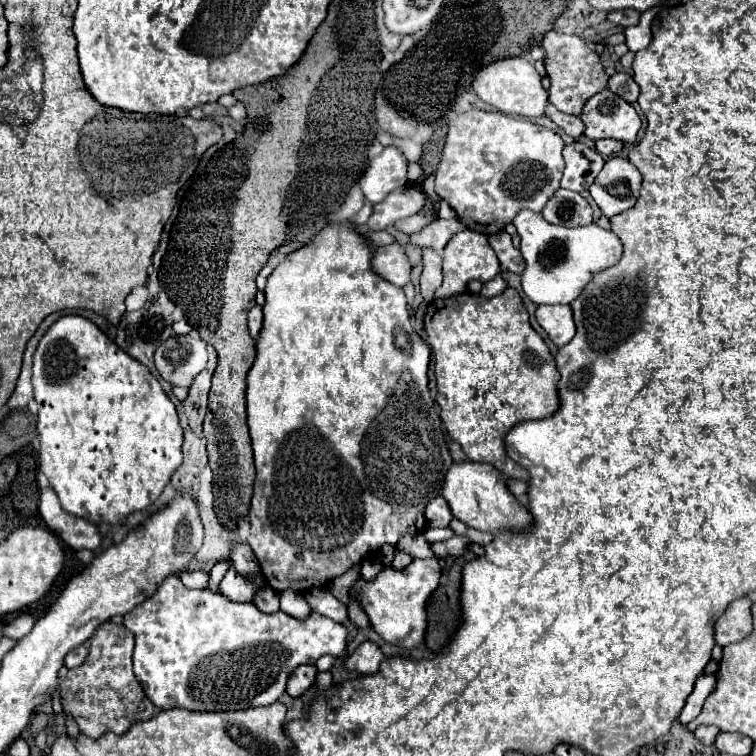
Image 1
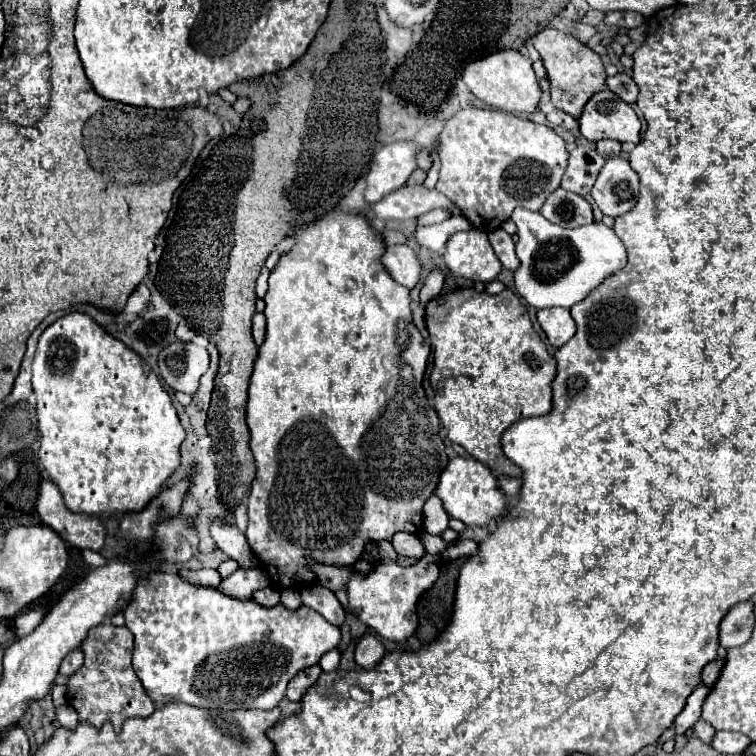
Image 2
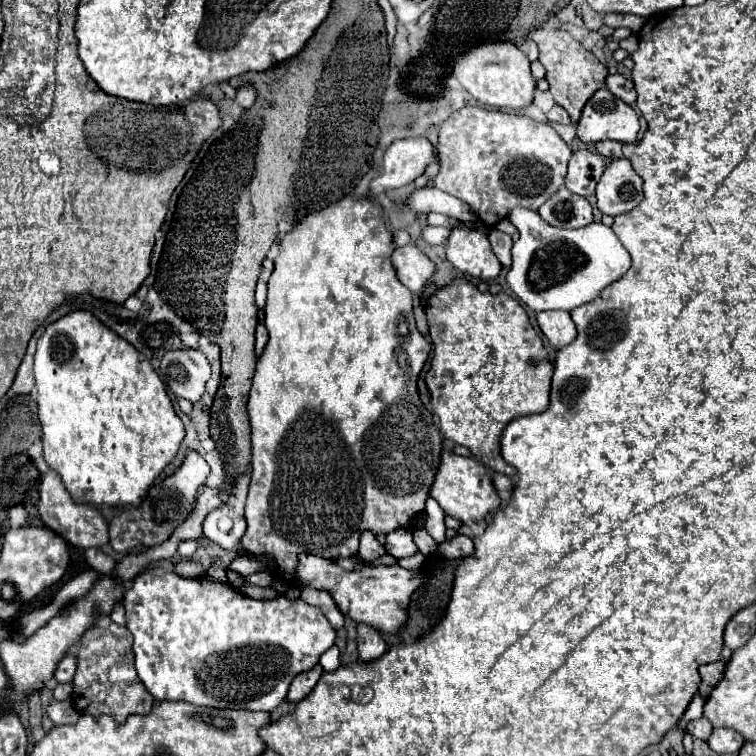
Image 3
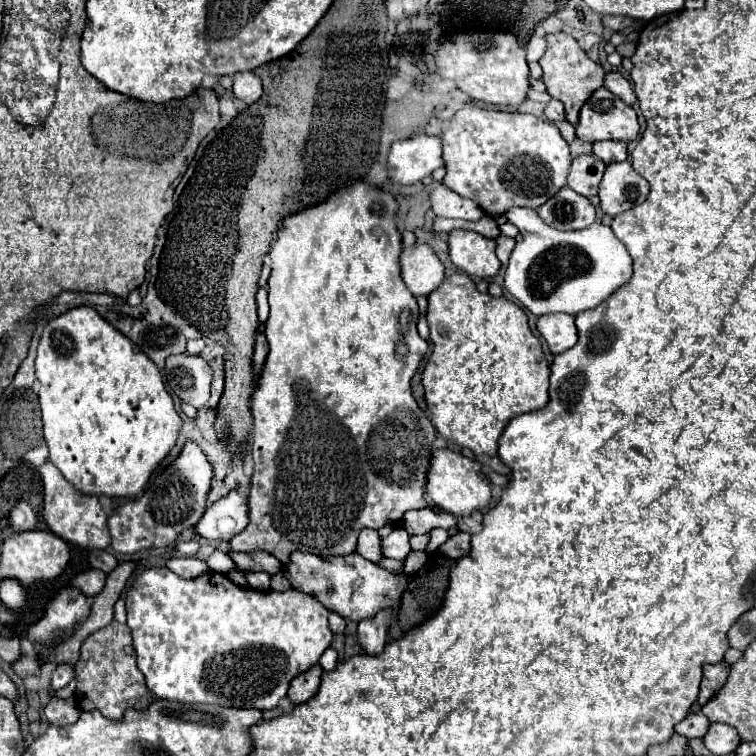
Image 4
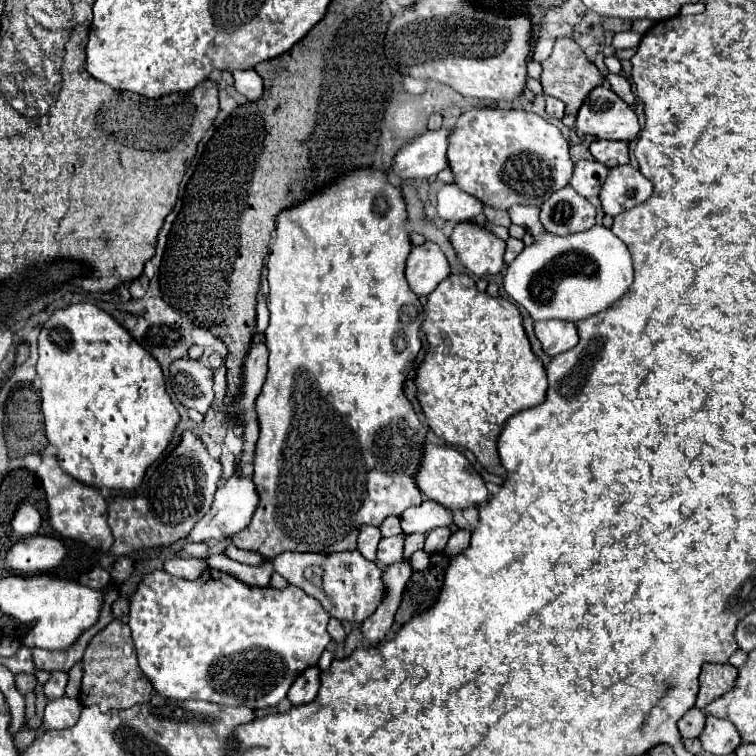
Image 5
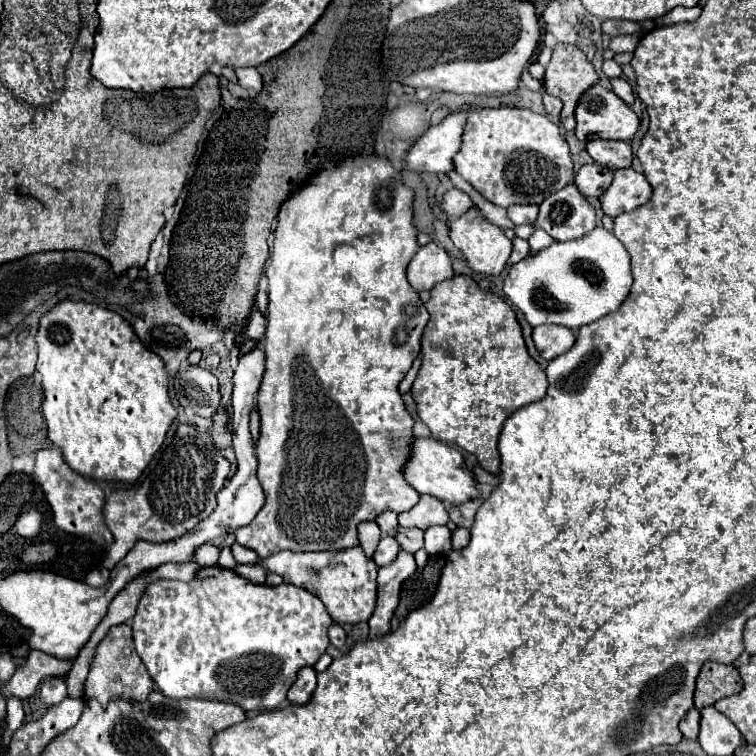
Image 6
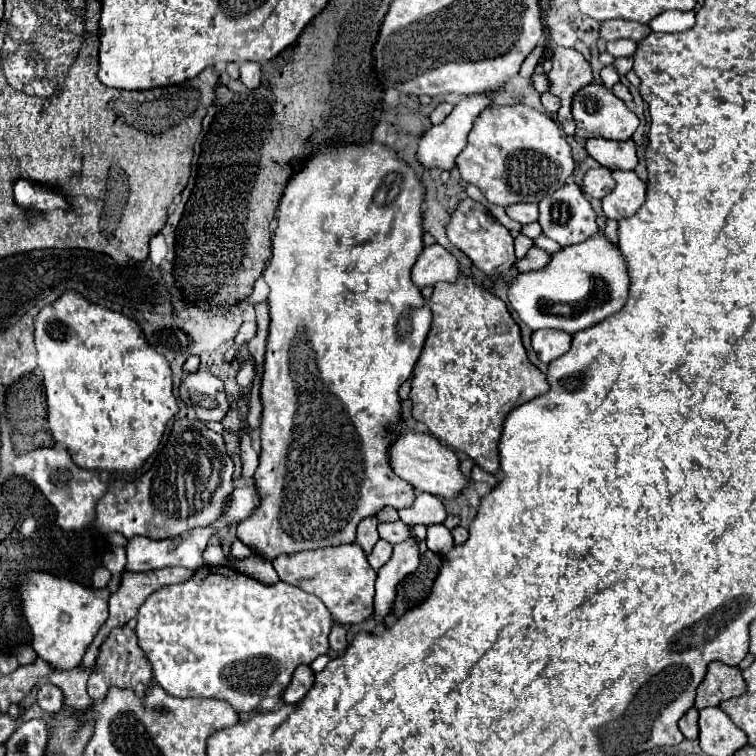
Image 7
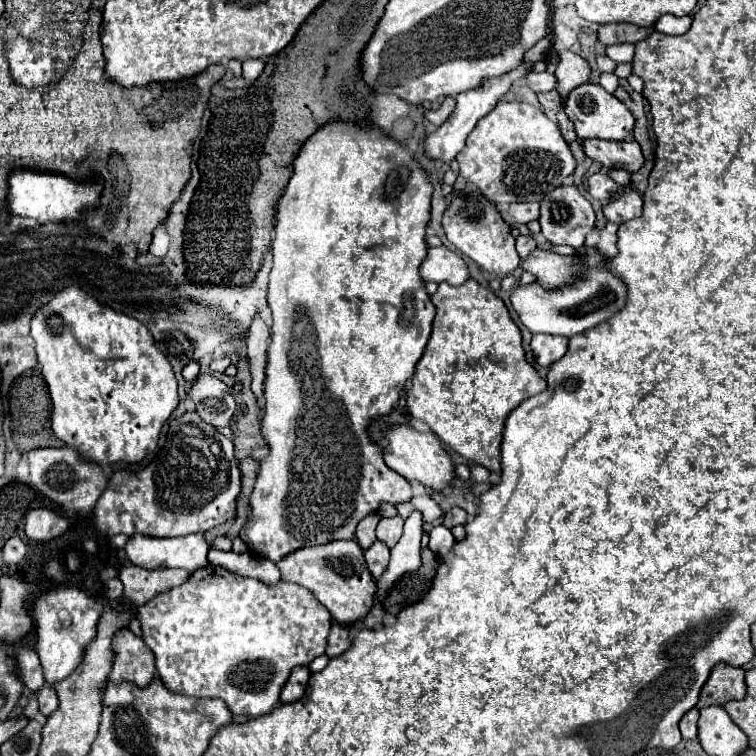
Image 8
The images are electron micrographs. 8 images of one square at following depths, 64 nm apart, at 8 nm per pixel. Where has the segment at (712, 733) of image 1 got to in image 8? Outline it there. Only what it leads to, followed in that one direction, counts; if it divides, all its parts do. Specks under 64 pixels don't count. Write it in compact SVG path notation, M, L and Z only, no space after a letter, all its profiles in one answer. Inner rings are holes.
M692 708L690 712L686 712L682 716L682 720L680 720L680 732L682 732L684 740L694 740L698 736L698 728L696 728L698 716L700 716L698 708Z

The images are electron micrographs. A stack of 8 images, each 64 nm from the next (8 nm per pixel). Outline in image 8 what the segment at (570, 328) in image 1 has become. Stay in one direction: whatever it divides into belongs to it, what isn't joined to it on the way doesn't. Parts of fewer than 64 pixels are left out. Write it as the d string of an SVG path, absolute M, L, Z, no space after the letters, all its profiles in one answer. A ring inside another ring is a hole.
M534 334L532 338L532 352L540 366L548 368L556 360L560 360L566 354L568 338L562 336L548 336L548 334Z

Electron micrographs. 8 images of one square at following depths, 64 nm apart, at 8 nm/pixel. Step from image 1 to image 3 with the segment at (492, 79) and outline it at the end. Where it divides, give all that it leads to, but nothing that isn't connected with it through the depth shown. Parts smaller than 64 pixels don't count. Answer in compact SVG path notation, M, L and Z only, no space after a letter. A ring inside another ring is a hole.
M482 42L472 46L470 50L462 52L460 56L456 56L452 60L452 72L450 72L478 102L486 104L486 106L494 106L494 108L524 108L532 102L532 94L536 88L536 80L530 74L530 62L526 58L526 54L514 46L512 42Z

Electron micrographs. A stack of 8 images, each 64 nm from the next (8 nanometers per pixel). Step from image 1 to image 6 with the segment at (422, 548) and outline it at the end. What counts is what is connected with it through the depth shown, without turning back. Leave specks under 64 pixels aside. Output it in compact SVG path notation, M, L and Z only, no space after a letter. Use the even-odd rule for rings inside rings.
M384 536L372 556L372 562L378 566L386 566L396 558L398 550L400 550L400 546L396 544L396 540L392 540L392 536Z

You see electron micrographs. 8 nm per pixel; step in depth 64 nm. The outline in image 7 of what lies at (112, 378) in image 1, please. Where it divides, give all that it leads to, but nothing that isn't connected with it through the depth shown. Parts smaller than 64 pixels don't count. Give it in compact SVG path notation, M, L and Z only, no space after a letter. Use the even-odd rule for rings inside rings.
M69 290L34 318L38 368L44 378L48 426L56 442L64 444L82 468L108 472L134 472L158 448L166 422L178 412L168 360L146 340L144 330L124 314L88 302Z

